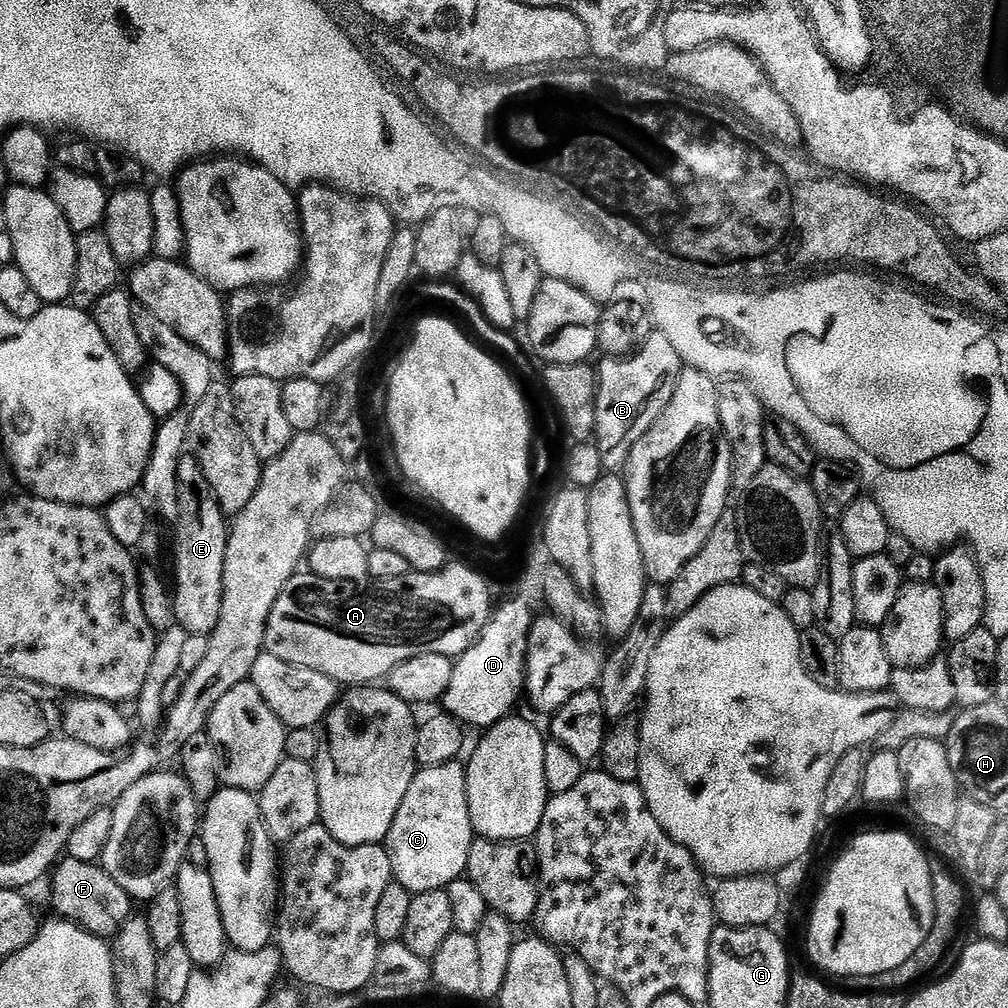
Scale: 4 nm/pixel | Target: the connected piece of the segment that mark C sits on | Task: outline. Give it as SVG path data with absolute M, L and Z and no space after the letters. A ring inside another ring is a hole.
M465 765L421 767L388 831L386 847L395 883L413 894L447 889L467 873L473 839Z

